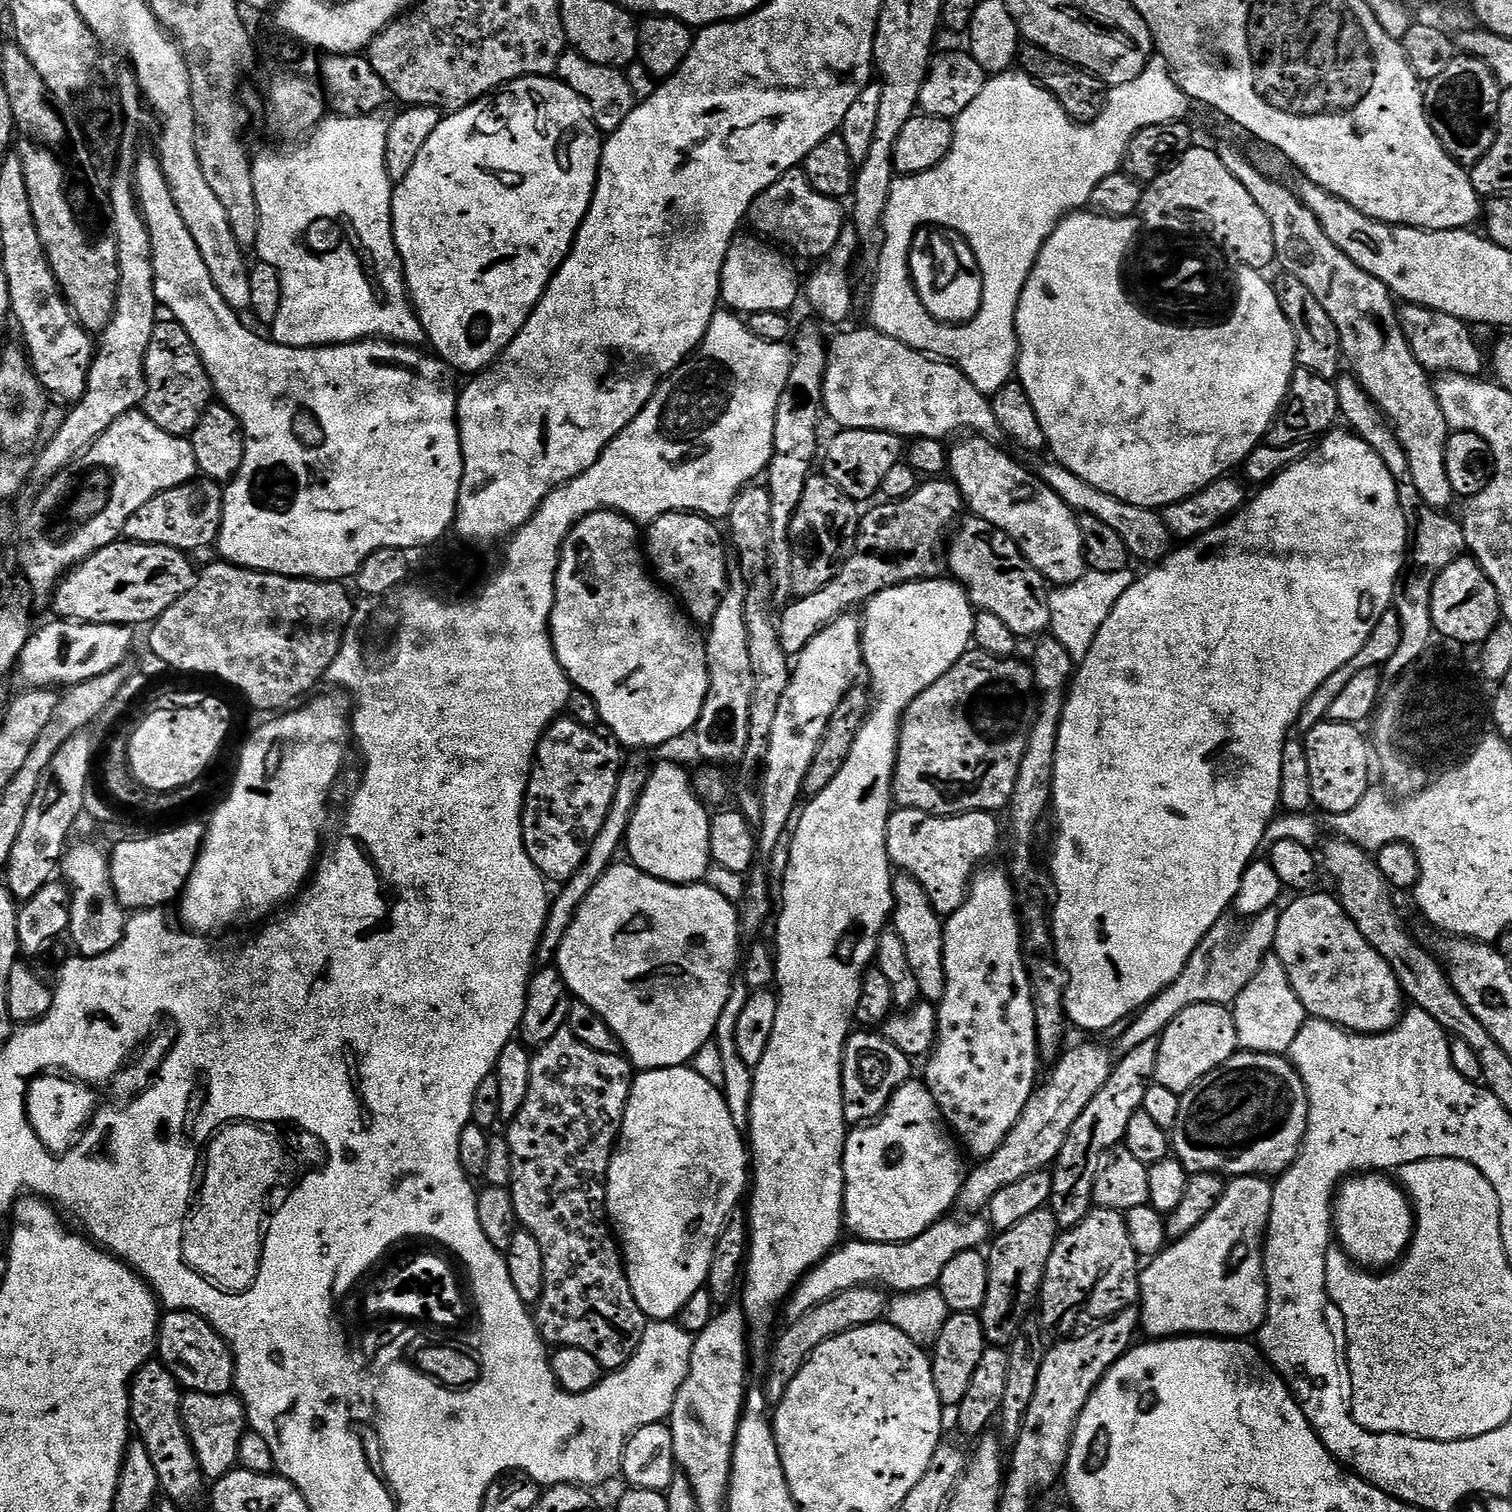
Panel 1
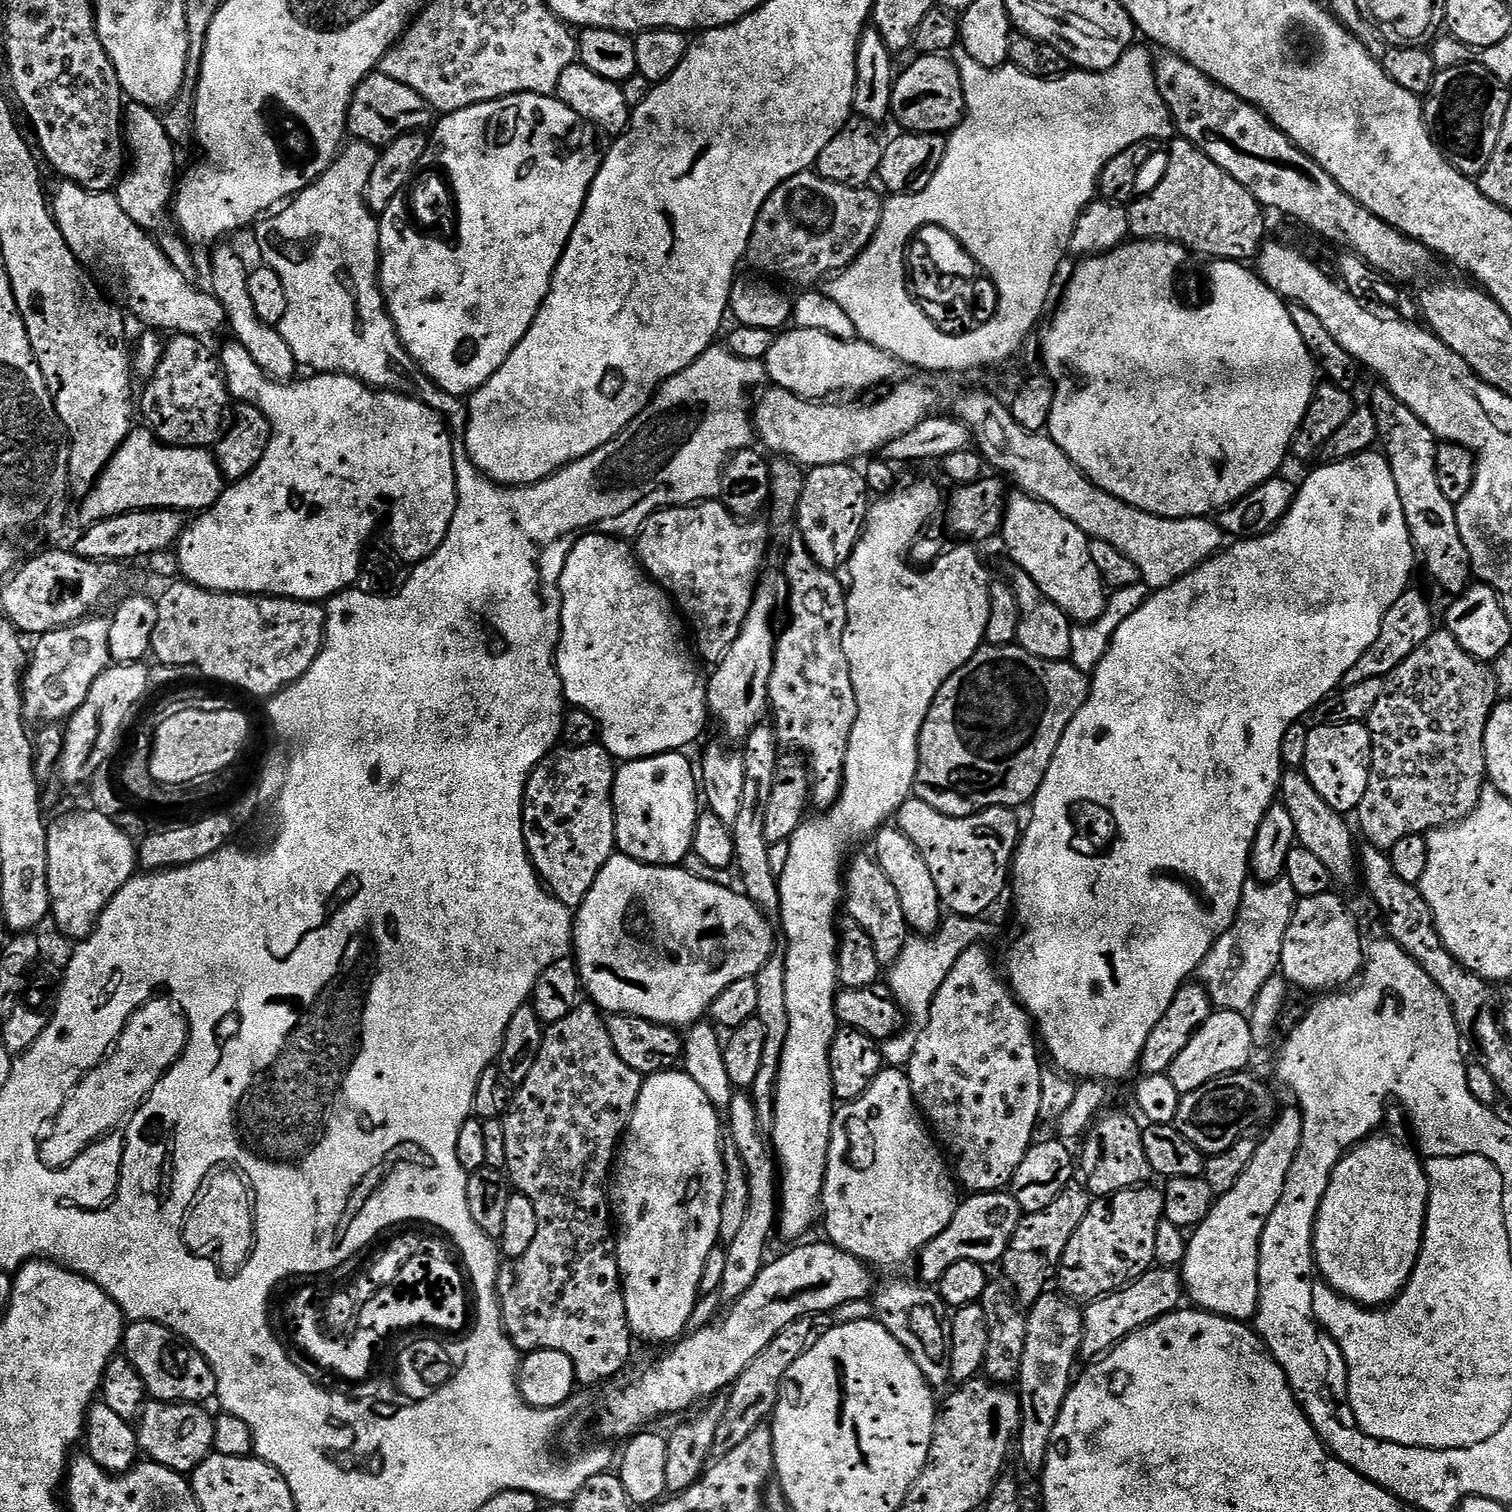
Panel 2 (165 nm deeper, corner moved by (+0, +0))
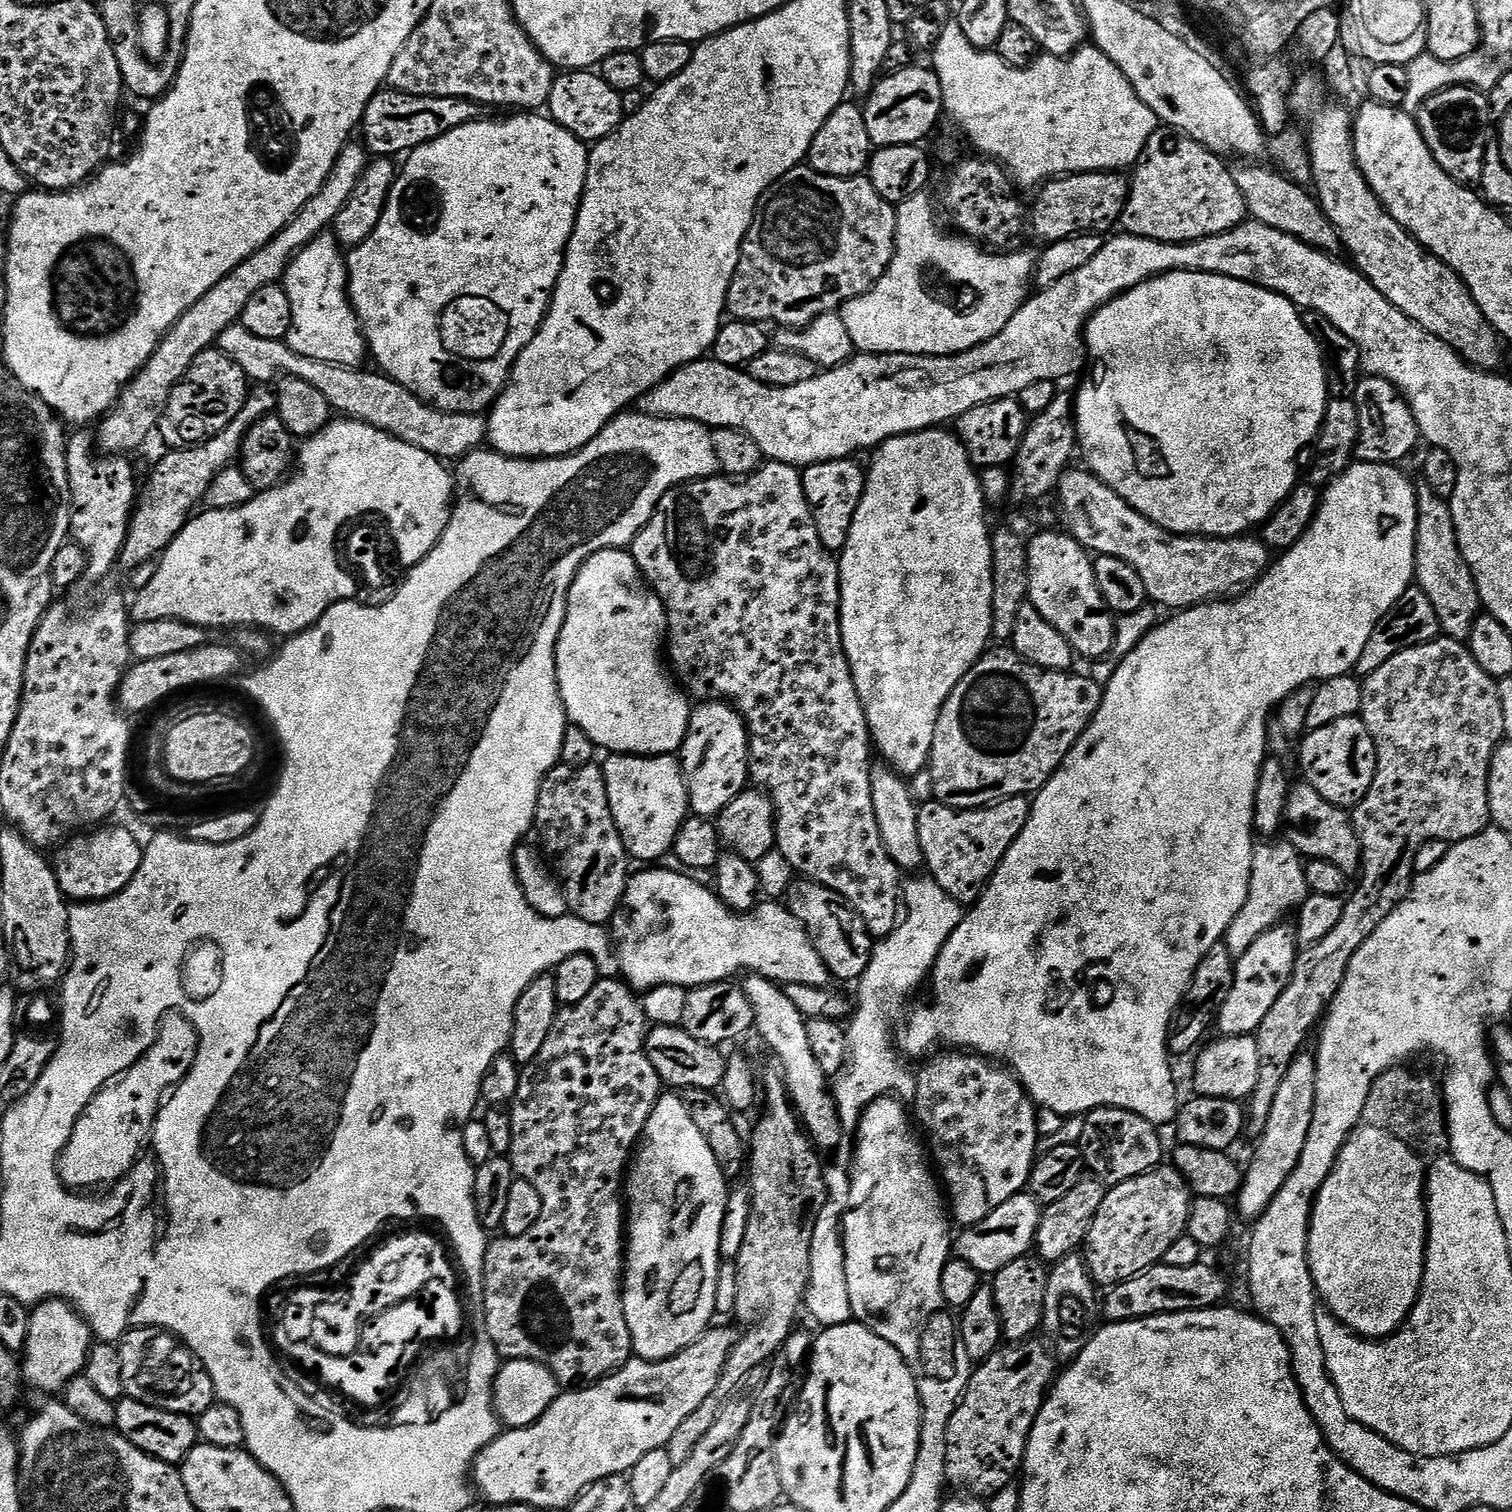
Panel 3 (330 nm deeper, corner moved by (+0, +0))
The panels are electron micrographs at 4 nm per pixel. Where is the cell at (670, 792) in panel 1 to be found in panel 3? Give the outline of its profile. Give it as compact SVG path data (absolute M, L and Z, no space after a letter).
M612 754L607 757L608 761L603 761L604 781L606 782L606 798L610 802L610 814L614 818L614 822L618 826L618 834L624 843L624 849L627 850L629 857L633 861L636 860L656 860L652 862L660 862L665 859L673 851L673 844L676 835L681 826L683 826L686 817L689 815L688 806L688 787L684 781L684 769L680 767L680 761L675 755L667 756L630 756L627 754Z

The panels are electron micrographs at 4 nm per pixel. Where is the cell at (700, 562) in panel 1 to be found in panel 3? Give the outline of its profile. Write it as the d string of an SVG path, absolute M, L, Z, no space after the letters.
M768 462L751 476L743 478L717 474L705 480L677 484L658 502L650 522L632 541L630 551L648 586L659 594L664 609L668 611L666 656L675 679L689 697L697 696L697 701L722 700L731 704L739 710L744 725L748 727L748 775L753 785L766 790L772 798L776 811L775 851L790 862L793 873L842 894L842 898L866 922L873 937L891 935L902 920L902 869L888 857L886 846L882 846L882 834L878 834L874 794L870 794L874 745L872 735L868 733L864 707L854 686L852 668L844 653L840 629L840 566L837 557L828 552L826 546L822 546L822 538L818 538L818 526L814 526L812 511L806 502L801 469L794 464Z

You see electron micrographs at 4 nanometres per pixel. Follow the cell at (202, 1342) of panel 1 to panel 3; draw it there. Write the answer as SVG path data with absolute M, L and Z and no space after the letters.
M129 1328L118 1341L120 1358L122 1360L122 1386L124 1396L130 1400L137 1400L151 1408L186 1414L193 1418L199 1418L212 1404L217 1403L214 1382L204 1364L196 1359L189 1348L173 1333L163 1331L159 1328Z

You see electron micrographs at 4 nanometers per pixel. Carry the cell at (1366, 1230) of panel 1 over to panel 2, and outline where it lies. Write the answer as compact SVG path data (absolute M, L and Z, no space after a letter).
M1376 1134L1367 1140L1361 1140L1351 1151L1340 1157L1340 1161L1336 1163L1336 1169L1332 1172L1330 1182L1326 1186L1326 1194L1320 1203L1314 1233L1314 1264L1319 1275L1328 1281L1328 1285L1335 1292L1346 1297L1347 1300L1353 1300L1356 1304L1363 1304L1366 1308L1379 1308L1391 1304L1399 1296L1401 1290L1406 1287L1412 1276L1416 1260L1420 1257L1420 1247L1424 1241L1424 1223L1428 1217L1428 1174L1421 1157L1415 1151L1412 1153L1406 1145L1400 1144L1404 1142L1399 1139L1388 1134L1380 1135Z

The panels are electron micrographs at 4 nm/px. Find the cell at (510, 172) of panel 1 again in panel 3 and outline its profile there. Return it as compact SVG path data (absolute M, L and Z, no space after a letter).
M508 114L505 116L508 116L505 120L487 120L487 118L472 120L466 126L458 126L458 130L450 130L446 134L442 134L422 146L413 148L411 152L407 153L405 160L408 161L405 162L404 168L402 164L398 172L399 182L416 180L420 176L428 176L428 180L440 184L440 192L444 192L444 205L446 206L444 225L440 227L440 232L436 232L436 236L425 238L424 236L416 236L413 232L408 232L408 228L404 228L404 224L400 224L400 212L396 212L398 205L396 204L396 199L391 195L388 197L388 204L384 207L384 213L378 222L378 226L374 226L374 234L370 234L370 238L366 238L366 242L362 242L357 248L351 249L346 256L348 261L348 297L352 299L352 308L356 311L356 319L360 321L360 327L364 330L364 339L368 342L368 351L371 359L373 361L376 359L377 365L375 364L375 367L383 375L389 376L394 382L406 386L406 390L413 392L419 400L425 400L428 404L442 409L443 412L474 412L484 414L491 409L492 405L496 403L497 398L500 397L500 389L507 384L508 376L512 373L512 366L515 364L516 359L520 357L520 351L532 341L534 334L539 330L542 321L544 321L544 315L548 313L548 305L552 302L552 294L556 291L556 283L564 265L564 251L568 248L568 240L571 238L572 231L576 225L576 215L580 209L580 200L584 197L586 174L588 173L589 145L585 141L579 140L574 134L570 134L570 130L566 130L558 121L552 119L547 114Z

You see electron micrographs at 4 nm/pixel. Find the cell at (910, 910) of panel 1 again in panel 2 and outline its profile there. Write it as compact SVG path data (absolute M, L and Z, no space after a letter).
M899 826L881 828L874 837L874 843L875 858L882 866L882 870L886 870L890 882L894 882L894 890L898 893L898 899L902 901L902 914L906 914L909 929L921 937L932 935L941 925L942 905L938 886L934 886L934 878L926 866L926 858L922 858L918 846L914 846L914 842L906 838L906 834Z

